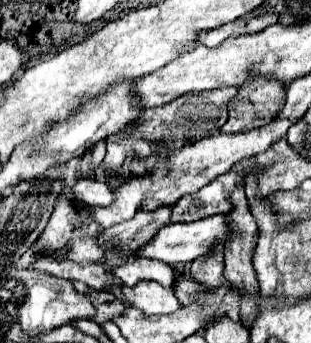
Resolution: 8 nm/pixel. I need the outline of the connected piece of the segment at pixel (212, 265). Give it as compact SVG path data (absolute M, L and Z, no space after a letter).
M216 244L210 254L196 258L190 264L190 278L194 278L198 284L204 288L220 288L220 286L230 286L230 282L224 278L223 244Z

